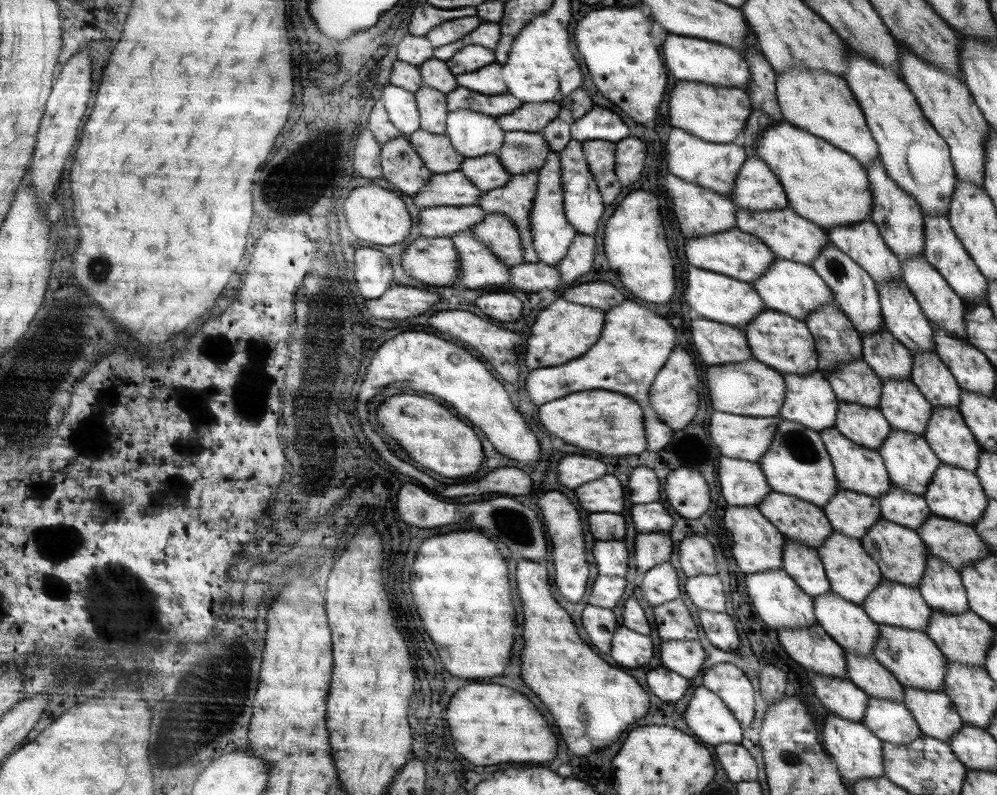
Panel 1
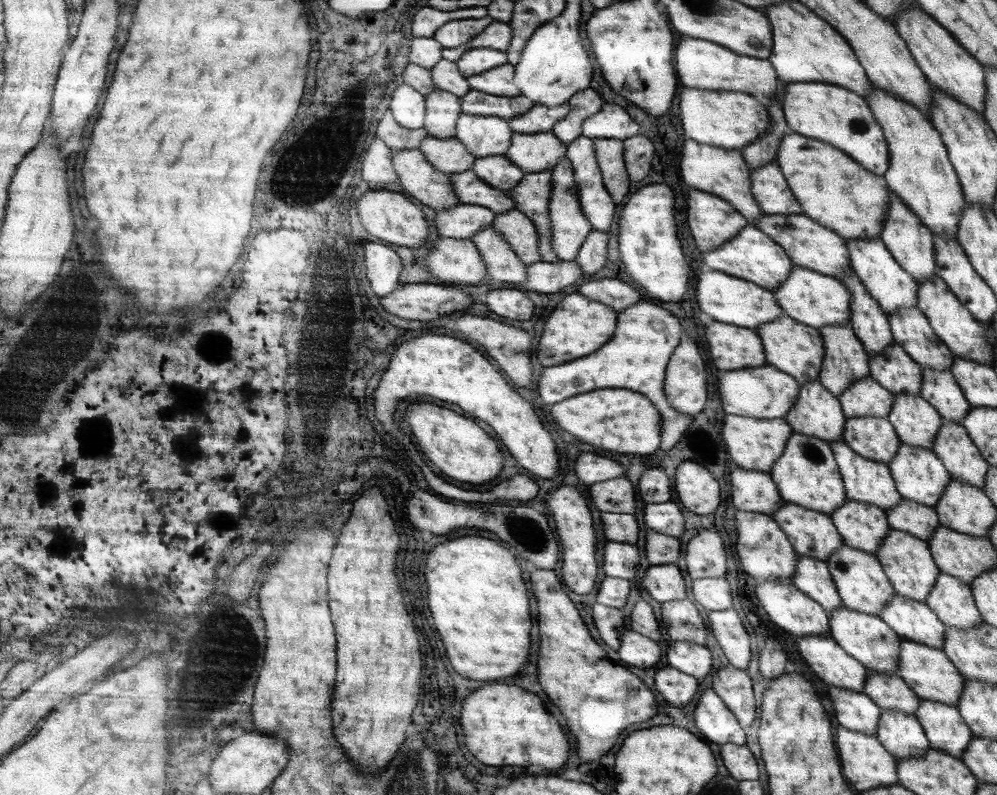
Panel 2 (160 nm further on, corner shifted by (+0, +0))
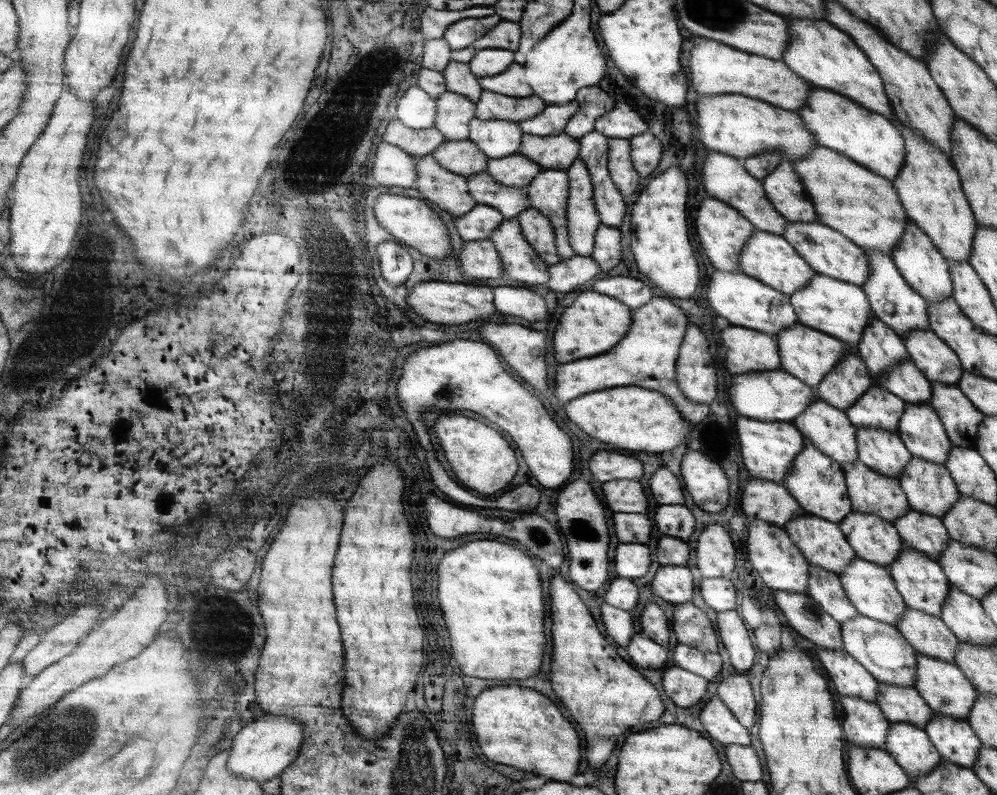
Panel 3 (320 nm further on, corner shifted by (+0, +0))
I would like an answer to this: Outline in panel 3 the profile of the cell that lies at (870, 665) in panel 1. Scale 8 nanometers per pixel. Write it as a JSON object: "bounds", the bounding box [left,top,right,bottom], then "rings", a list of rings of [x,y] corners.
{"bounds":[876,683,932,729],"rings":[[[879,683],[876,704],[889,722],[907,722],[923,729],[932,720],[932,709],[913,687]]]}

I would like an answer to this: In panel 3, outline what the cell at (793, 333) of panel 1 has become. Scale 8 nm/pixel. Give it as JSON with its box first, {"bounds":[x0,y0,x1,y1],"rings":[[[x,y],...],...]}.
{"bounds":[775,324,850,390],"rings":[[[801,324],[788,326],[775,334],[775,340],[778,344],[778,352],[780,353],[781,371],[791,373],[797,380],[809,385],[813,390],[824,380],[824,376],[834,370],[834,366],[844,358],[844,354],[848,354],[850,348],[836,337],[822,333],[818,329],[807,328]]]}

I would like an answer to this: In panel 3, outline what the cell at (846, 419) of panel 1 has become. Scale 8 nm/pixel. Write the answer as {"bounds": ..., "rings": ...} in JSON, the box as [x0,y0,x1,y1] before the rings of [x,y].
{"bounds":[856,428,911,479],"rings":[[[856,428],[857,460],[881,476],[899,479],[911,453],[897,433],[882,429]]]}

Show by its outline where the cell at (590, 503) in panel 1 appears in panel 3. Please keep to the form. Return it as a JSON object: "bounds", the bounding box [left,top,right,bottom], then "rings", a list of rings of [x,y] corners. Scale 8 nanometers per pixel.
{"bounds":[603,480,647,514],"rings":[[[610,480],[607,484],[603,484],[603,496],[605,504],[609,504],[609,510],[612,512],[627,512],[627,514],[647,512],[647,498],[639,482]]]}

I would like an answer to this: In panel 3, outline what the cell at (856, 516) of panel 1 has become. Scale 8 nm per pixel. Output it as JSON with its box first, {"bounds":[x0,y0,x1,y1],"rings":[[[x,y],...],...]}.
{"bounds":[839,512,903,568],"rings":[[[850,512],[840,522],[839,527],[847,538],[848,544],[855,550],[856,558],[881,565],[883,568],[888,568],[898,559],[903,547],[903,539],[899,536],[894,523],[872,514]]]}

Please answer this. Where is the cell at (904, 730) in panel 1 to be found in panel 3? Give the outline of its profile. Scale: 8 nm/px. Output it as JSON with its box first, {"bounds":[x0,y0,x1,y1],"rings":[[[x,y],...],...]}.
{"bounds":[884,722,941,778],"rings":[[[892,722],[890,723],[890,730],[886,736],[884,743],[884,751],[890,757],[896,759],[896,763],[900,765],[904,772],[907,773],[908,778],[917,778],[922,774],[928,774],[940,764],[941,756],[936,751],[936,747],[932,741],[928,739],[928,733],[924,729],[917,728],[916,725],[907,722]]]}

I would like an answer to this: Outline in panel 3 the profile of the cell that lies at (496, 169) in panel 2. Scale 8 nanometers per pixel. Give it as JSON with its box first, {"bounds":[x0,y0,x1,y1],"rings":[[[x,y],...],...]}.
{"bounds":[485,153,541,188],"rings":[[[516,153],[503,158],[488,159],[485,172],[500,185],[524,188],[541,170],[533,160]]]}

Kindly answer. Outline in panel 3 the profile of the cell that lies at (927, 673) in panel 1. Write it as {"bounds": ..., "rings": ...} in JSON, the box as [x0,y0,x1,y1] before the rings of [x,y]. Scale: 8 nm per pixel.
{"bounds":[913,652,978,721],"rings":[[[916,652],[916,660],[916,680],[913,688],[920,693],[932,712],[951,716],[961,721],[966,720],[978,696],[976,687],[971,684],[956,665],[947,664],[943,660],[918,654],[918,652]]]}

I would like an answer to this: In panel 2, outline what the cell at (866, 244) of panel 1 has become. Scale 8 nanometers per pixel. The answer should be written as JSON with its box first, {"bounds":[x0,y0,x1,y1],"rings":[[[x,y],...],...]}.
{"bounds":[845,238,918,316],"rings":[[[859,238],[845,240],[850,254],[851,269],[861,284],[868,291],[868,295],[880,305],[885,316],[893,314],[896,310],[916,306],[918,302],[918,284],[908,272],[897,264],[897,261],[888,251],[879,238]]]}

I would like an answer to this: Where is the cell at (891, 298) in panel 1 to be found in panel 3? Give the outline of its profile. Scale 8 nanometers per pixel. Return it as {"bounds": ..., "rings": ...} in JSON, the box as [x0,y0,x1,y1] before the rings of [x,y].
{"bounds":[901,329,960,386],"rings":[[[930,329],[912,330],[901,338],[910,360],[930,382],[949,386],[960,382],[960,359],[936,333]]]}

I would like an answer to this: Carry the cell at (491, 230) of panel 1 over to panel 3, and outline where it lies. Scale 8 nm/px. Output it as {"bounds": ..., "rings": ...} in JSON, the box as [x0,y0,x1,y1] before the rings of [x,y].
{"bounds":[516,208,561,264],"rings":[[[530,208],[522,211],[516,219],[528,243],[534,248],[544,263],[557,264],[561,258],[557,254],[555,237],[549,219],[537,210]]]}

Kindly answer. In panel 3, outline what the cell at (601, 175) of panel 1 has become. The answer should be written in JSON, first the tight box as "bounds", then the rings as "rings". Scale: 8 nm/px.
{"bounds":[608,139,641,195],"rings":[[[608,139],[608,172],[622,195],[637,190],[641,176],[634,169],[628,139]]]}

